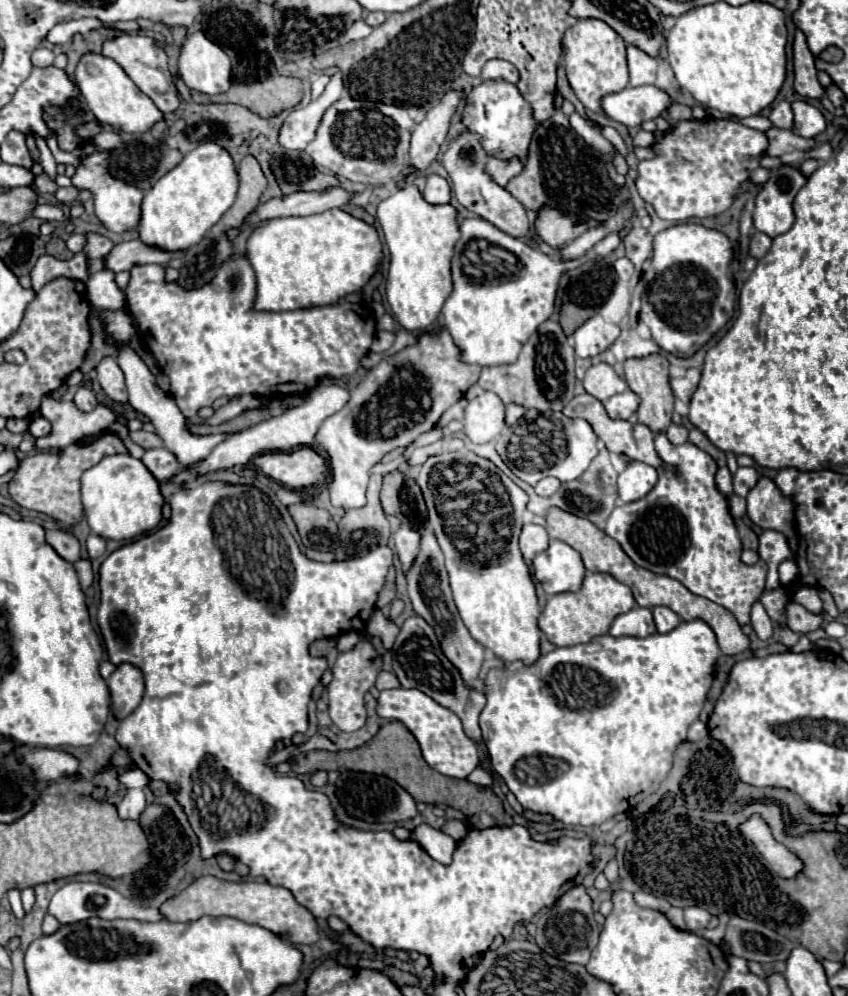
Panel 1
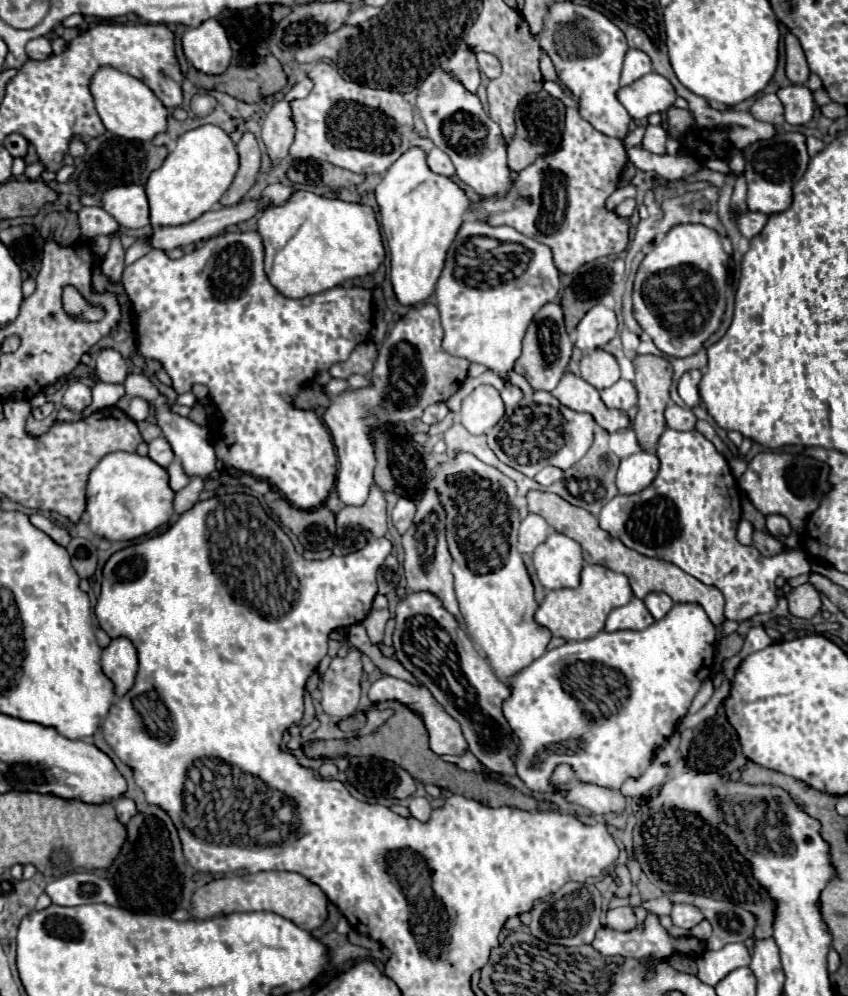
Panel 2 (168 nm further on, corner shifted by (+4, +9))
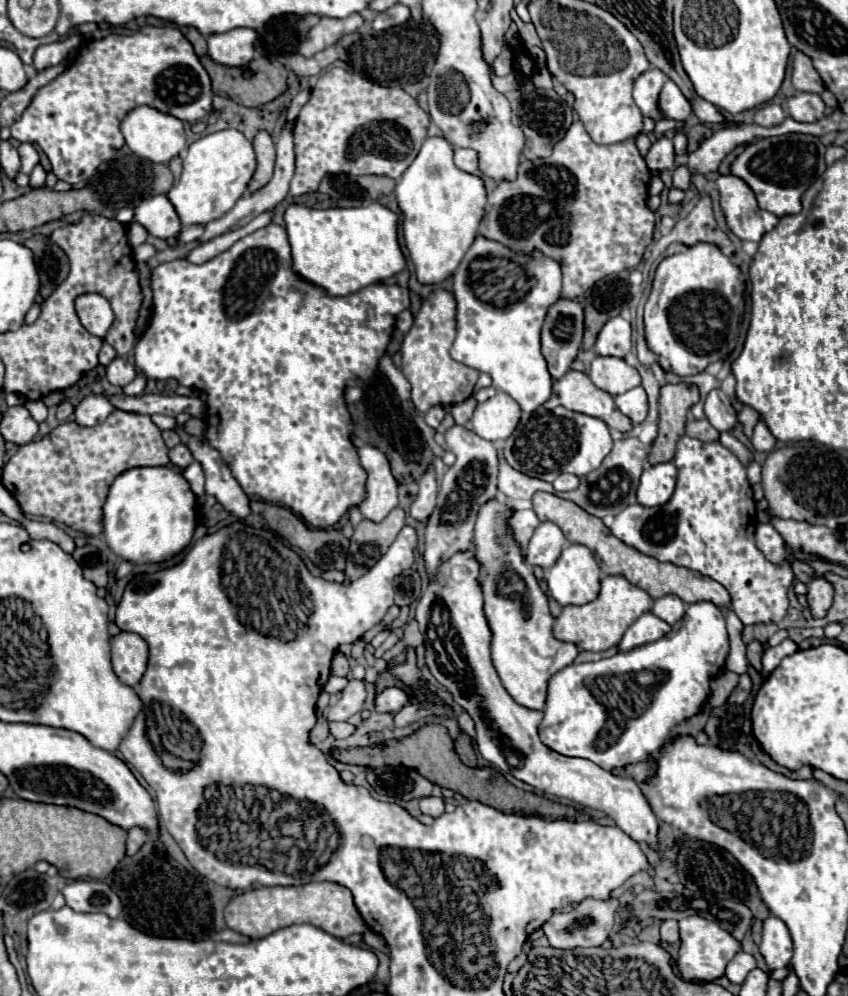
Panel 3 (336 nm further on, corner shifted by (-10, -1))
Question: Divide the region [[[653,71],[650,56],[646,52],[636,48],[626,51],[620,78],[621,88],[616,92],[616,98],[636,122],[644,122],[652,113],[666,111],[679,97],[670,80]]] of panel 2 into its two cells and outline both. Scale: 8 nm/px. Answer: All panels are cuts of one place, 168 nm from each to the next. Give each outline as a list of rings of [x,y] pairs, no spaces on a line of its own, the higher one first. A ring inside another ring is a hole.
[[[629,48],[623,60],[620,84],[621,86],[632,84],[638,78],[642,78],[642,76],[653,71],[654,67],[652,67],[650,56],[646,52],[636,48]]]
[[[649,72],[616,92],[620,104],[636,122],[644,122],[652,113],[666,111],[678,97],[670,80],[656,72]]]

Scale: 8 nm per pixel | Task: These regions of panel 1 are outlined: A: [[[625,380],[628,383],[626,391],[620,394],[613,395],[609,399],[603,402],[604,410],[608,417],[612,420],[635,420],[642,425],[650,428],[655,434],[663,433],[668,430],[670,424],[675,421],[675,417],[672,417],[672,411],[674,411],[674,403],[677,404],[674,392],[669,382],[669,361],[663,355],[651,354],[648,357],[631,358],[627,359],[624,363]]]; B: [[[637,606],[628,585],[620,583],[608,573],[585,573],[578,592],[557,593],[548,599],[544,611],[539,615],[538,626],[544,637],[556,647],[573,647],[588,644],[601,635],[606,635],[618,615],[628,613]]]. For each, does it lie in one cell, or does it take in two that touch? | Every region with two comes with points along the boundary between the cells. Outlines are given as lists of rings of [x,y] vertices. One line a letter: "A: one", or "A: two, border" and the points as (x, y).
A: two, border (629, 389), (640, 399), (634, 413), (635, 416)
B: one

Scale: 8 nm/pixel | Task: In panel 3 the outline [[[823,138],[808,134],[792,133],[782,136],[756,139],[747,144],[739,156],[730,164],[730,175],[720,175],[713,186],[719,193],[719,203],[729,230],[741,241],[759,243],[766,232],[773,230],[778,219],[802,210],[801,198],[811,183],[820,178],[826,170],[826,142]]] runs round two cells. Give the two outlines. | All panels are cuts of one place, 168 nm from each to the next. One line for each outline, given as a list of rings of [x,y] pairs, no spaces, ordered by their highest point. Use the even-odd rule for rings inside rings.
[[[792,133],[782,136],[756,139],[747,144],[739,156],[730,164],[730,174],[741,178],[755,194],[762,210],[778,216],[799,214],[801,198],[811,183],[826,170],[826,142],[823,138],[808,134]]]
[[[733,174],[720,175],[713,184],[719,193],[719,203],[729,230],[741,241],[759,243],[766,232],[773,230],[778,216],[762,210],[755,194],[741,178]]]

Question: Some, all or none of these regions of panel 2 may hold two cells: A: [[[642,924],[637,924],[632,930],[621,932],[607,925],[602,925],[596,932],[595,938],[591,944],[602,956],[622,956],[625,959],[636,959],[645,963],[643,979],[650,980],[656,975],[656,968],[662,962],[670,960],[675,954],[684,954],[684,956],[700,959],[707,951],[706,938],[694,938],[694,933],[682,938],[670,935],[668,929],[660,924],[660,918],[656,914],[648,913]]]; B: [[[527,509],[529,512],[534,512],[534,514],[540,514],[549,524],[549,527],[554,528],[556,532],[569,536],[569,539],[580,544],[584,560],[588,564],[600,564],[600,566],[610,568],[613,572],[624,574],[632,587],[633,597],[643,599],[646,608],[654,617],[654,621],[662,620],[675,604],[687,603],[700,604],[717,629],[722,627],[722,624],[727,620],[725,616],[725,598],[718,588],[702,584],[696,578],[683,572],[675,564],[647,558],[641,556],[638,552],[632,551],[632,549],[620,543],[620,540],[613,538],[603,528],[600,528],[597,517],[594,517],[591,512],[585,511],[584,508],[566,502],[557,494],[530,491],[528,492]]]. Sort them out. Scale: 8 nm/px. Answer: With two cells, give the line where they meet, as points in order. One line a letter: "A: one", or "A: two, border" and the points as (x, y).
A: one
B: two, border (642, 598), (651, 591), (663, 591), (675, 603)

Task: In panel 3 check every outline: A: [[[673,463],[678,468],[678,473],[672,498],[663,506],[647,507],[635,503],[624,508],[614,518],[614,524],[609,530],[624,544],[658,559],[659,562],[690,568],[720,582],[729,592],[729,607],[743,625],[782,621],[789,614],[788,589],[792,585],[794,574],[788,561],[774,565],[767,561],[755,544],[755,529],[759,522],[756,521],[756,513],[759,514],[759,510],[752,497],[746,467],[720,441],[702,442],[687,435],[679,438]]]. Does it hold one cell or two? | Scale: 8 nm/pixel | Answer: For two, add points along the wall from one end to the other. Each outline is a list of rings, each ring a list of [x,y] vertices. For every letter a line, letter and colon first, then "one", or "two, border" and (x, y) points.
A: one

